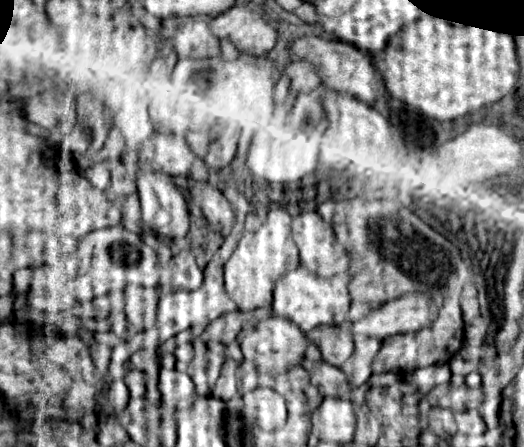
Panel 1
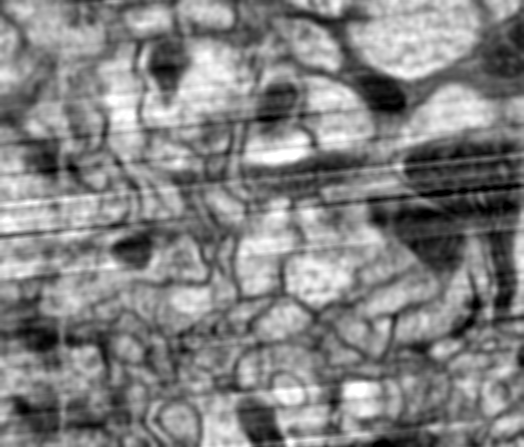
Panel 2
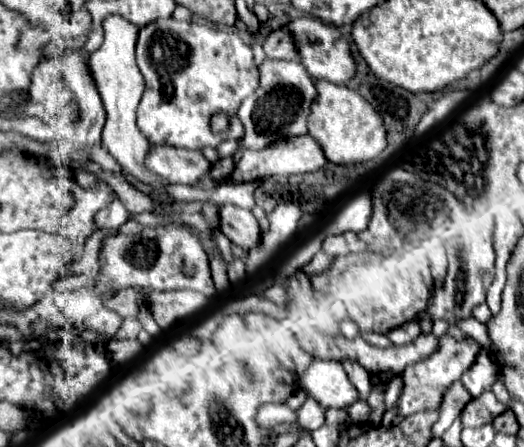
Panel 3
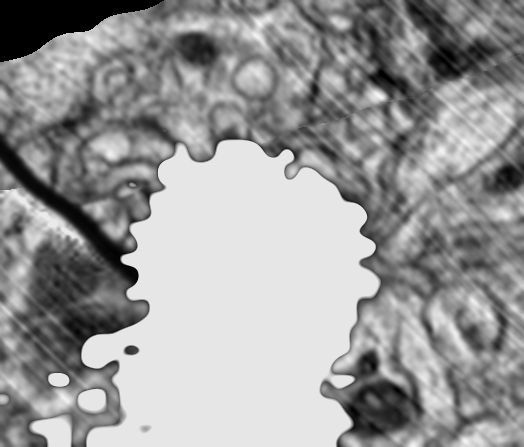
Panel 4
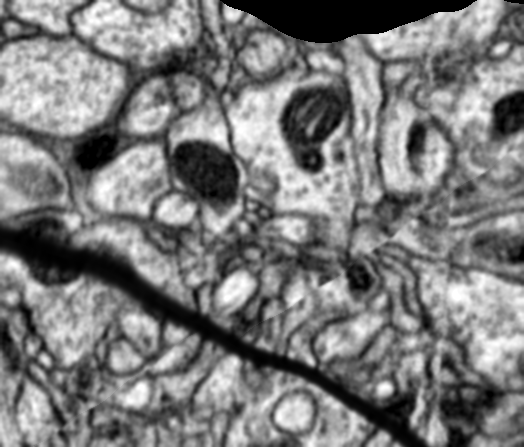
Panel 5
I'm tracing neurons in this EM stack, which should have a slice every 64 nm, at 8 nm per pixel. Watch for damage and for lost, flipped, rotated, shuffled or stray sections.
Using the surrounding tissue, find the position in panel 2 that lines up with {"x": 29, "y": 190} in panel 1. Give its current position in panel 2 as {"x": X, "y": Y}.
{"x": 29, "y": 199}

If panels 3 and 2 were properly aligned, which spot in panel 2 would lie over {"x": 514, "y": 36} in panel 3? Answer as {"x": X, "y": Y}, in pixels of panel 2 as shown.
{"x": 507, "y": 26}

